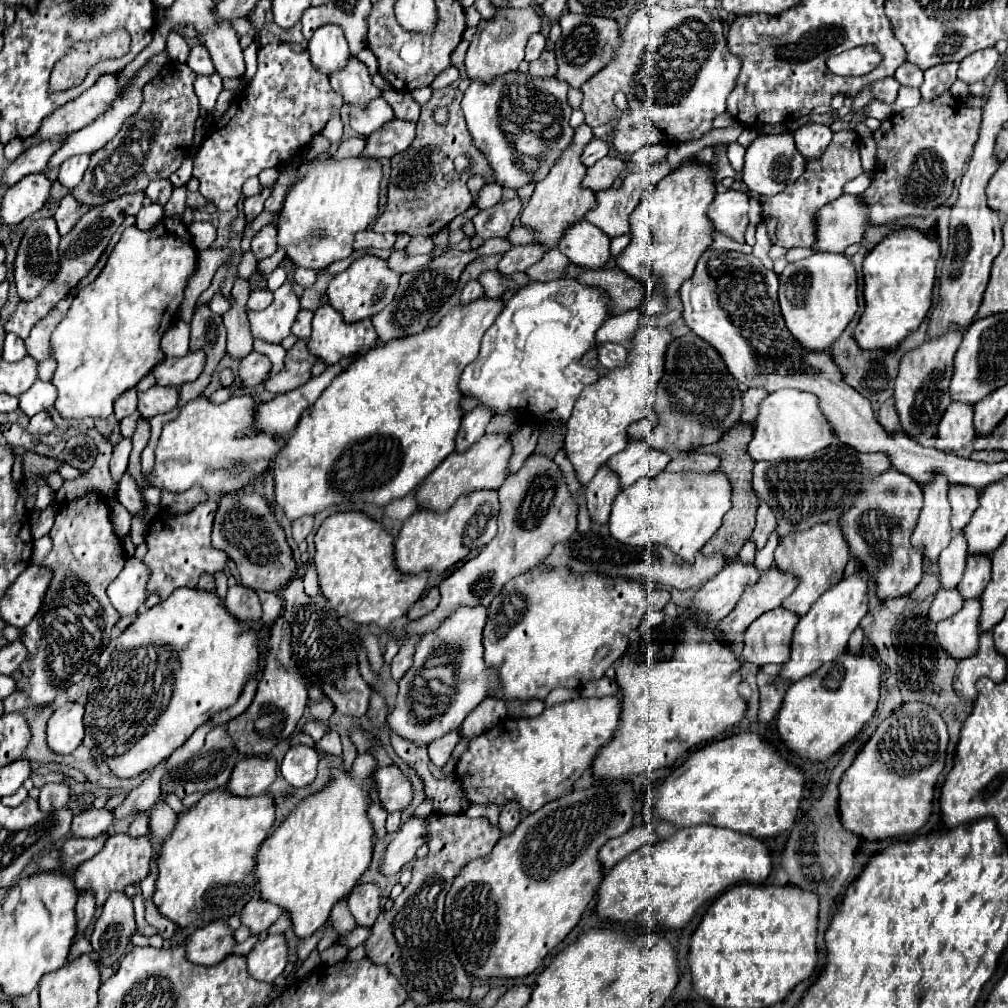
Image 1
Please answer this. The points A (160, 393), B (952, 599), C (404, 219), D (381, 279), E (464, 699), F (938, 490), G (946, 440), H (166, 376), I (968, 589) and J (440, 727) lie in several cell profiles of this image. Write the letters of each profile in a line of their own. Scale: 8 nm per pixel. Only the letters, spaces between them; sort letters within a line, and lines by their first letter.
A
B
C
D
E J
F
G
H
I

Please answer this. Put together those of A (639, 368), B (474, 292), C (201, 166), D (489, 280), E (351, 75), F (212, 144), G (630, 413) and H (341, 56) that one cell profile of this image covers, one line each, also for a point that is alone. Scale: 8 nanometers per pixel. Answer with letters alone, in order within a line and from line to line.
A G
B
C F
D
E
H

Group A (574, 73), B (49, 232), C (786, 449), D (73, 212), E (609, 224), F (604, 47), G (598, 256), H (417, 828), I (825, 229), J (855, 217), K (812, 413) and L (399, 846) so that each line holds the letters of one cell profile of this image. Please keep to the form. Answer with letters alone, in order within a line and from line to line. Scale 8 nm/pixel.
A F
B
C K
D
E
G
H L
I J

